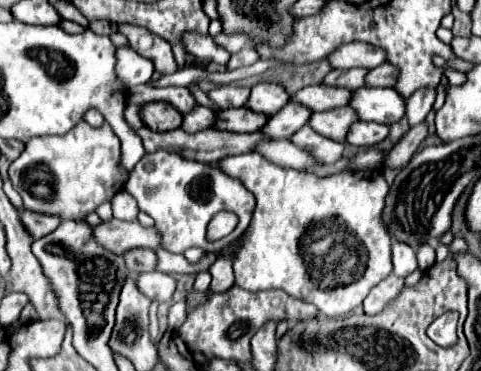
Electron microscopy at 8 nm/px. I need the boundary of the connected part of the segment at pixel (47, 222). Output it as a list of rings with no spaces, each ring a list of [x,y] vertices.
[[[25,210],[21,214],[21,224],[25,224],[25,228],[29,228],[29,234],[37,240],[43,238],[45,234],[49,234],[51,230],[55,230],[59,226],[59,218],[57,216],[45,216],[45,214],[37,214],[37,212],[29,212]]]

